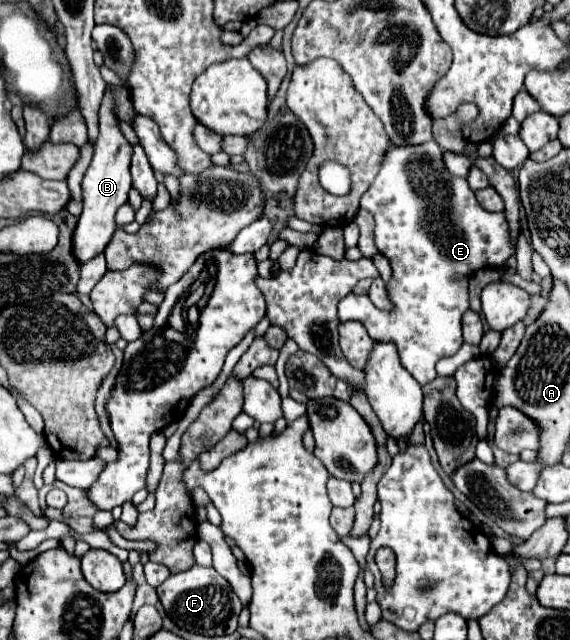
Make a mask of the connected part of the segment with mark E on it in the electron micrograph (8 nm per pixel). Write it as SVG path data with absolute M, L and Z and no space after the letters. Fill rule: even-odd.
M436 141L422 145L392 145L380 163L380 171L372 187L362 195L364 209L370 209L376 219L376 245L382 255L388 257L392 267L392 277L388 281L386 293L392 303L390 311L378 309L366 295L348 293L338 303L338 317L346 321L362 321L374 341L392 341L398 349L400 363L404 369L422 386L436 376L438 359L454 355L462 345L462 313L468 309L468 275L486 269L502 267L516 251L510 239L508 223L504 213L490 213L482 209L476 201L474 191L468 181L450 175L444 165L444 151Z

